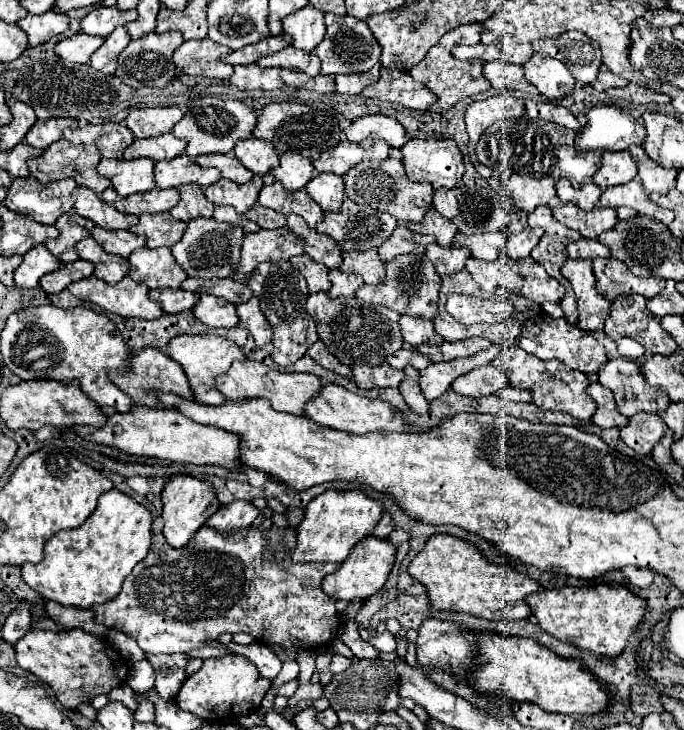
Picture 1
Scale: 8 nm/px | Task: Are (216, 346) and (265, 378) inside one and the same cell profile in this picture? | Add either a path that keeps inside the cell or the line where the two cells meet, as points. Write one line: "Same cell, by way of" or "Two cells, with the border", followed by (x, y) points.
Two cells, with the border (226, 400), (223, 393), (216, 388), (216, 378), (227, 373), (236, 360), (244, 361), (248, 358)

